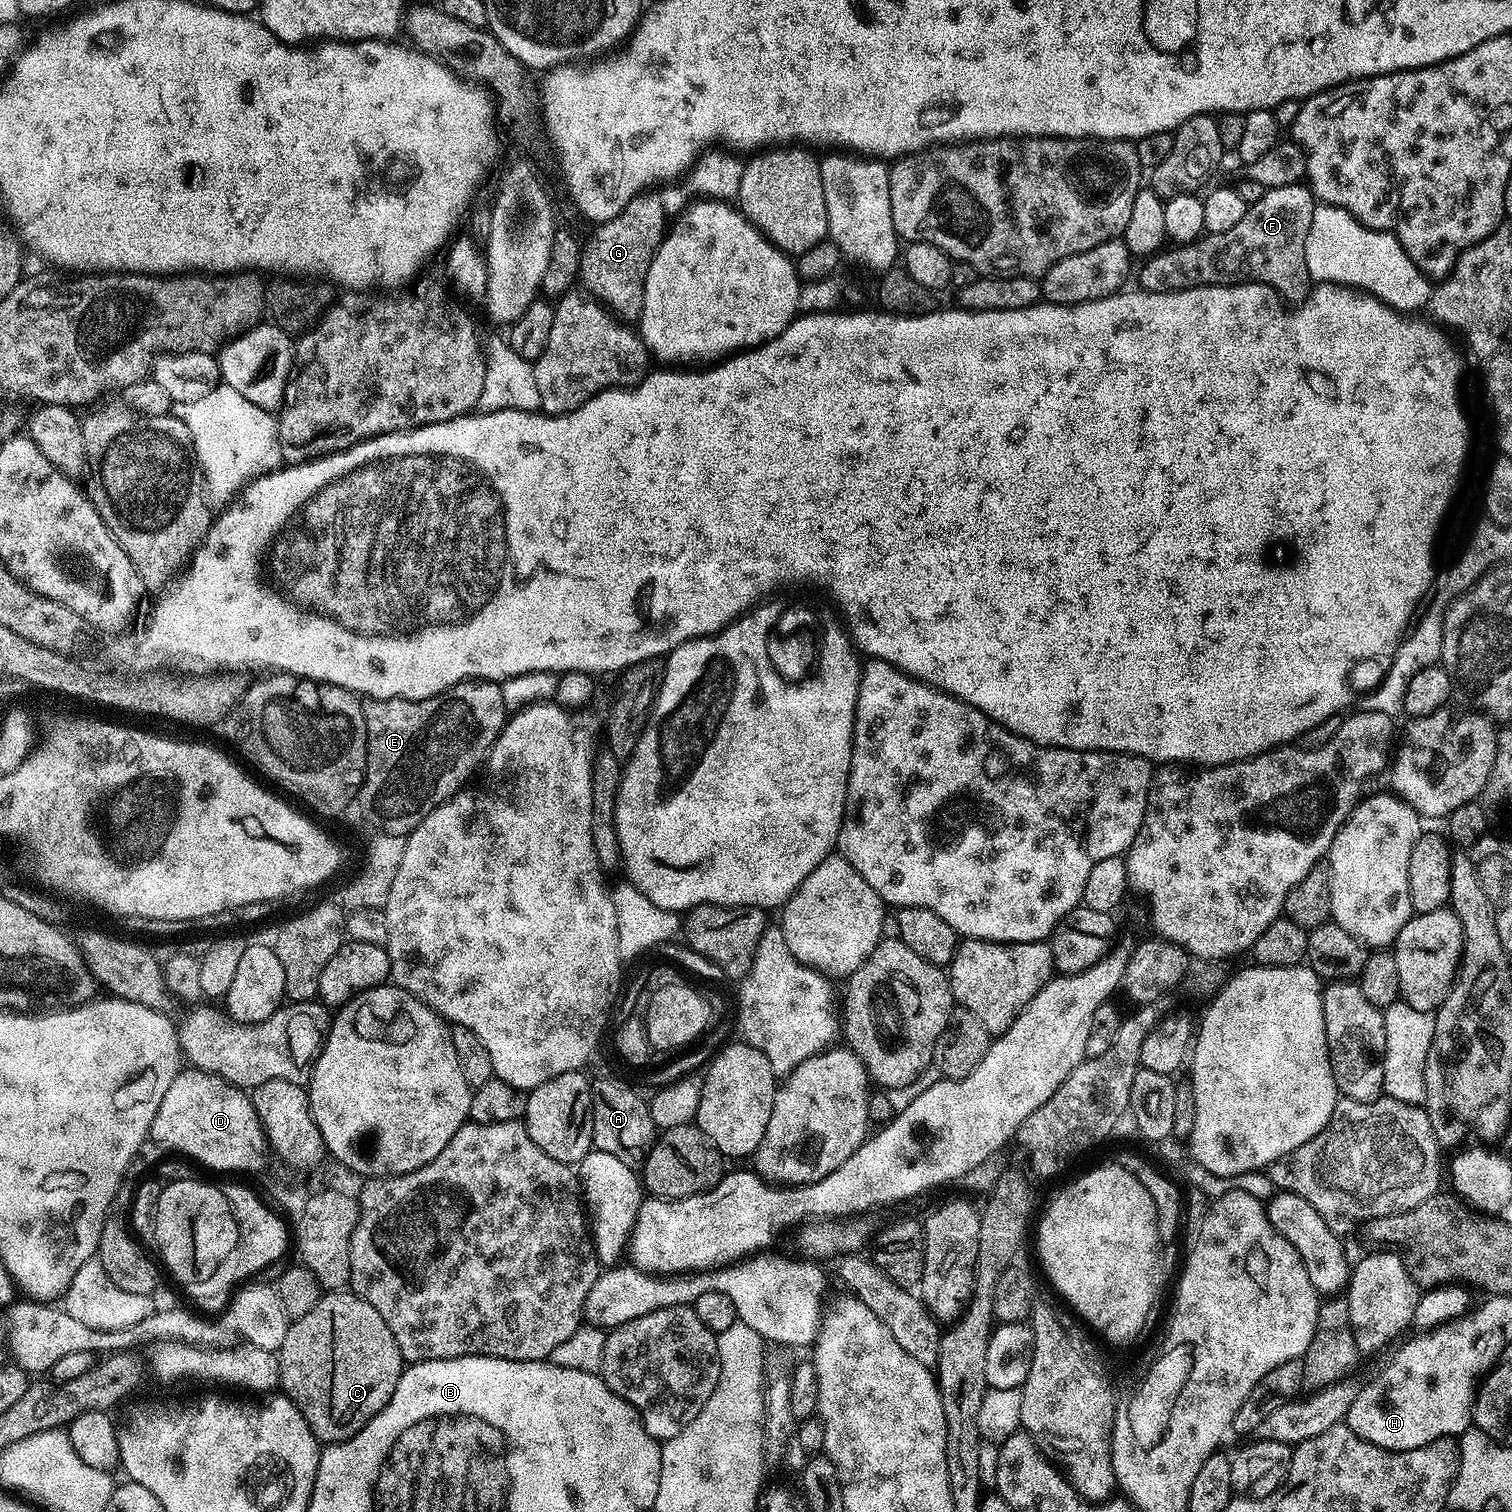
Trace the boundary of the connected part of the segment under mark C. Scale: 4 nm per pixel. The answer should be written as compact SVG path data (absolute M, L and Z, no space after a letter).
M351 1290L321 1295L314 1310L295 1317L278 1355L283 1395L299 1406L312 1433L325 1445L350 1439L378 1415L406 1367L382 1314Z

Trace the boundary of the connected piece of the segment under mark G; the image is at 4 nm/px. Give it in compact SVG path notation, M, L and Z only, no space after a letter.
M645 190L637 194L635 198L628 203L623 210L621 210L613 220L605 220L599 225L600 228L592 236L592 241L589 244L585 243L582 248L582 255L580 258L580 276L582 280L585 280L587 289L592 292L594 296L604 305L606 305L619 319L625 322L639 321L642 310L644 309L644 299L646 298L646 274L650 270L650 262L654 258L657 248L660 246L660 241L664 239L666 235L666 224L664 228L664 216L666 217L666 209L662 198L659 194L652 190Z

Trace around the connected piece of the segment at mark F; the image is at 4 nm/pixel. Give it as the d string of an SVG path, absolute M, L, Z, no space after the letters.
M1301 182L1299 184L1291 184L1290 186L1278 186L1277 188L1269 188L1262 194L1258 202L1249 204L1245 216L1238 221L1232 229L1226 230L1222 234L1208 234L1196 241L1195 244L1188 244L1185 246L1175 247L1172 251L1161 251L1153 257L1149 257L1143 264L1141 270L1139 267L1138 276L1140 272L1139 287L1145 292L1181 292L1182 290L1190 290L1191 288L1201 288L1202 286L1222 286L1227 284L1264 284L1267 288L1273 288L1280 297L1285 301L1303 302L1307 300L1309 292L1314 287L1314 281L1311 274L1306 270L1306 234L1310 234L1310 222L1314 219L1314 210L1317 206L1317 199L1312 194L1312 189L1308 187L1307 183Z

